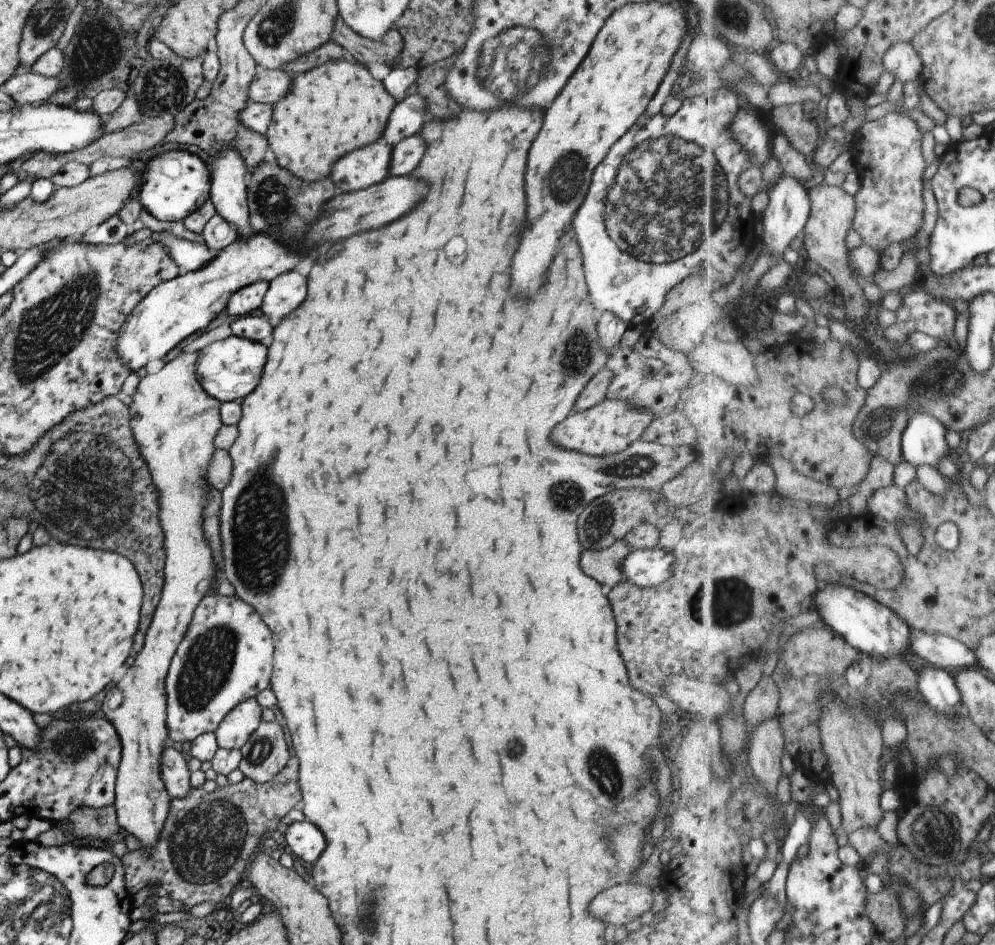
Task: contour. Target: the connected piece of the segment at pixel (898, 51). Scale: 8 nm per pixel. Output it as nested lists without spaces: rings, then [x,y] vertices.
[[[914,42],[896,43],[885,56],[885,68],[898,79],[914,82],[923,78],[925,62]]]

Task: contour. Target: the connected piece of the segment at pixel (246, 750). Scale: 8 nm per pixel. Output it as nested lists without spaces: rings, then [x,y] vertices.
[[[262,721],[240,749],[239,769],[257,783],[271,781],[290,758],[284,732],[276,721]]]

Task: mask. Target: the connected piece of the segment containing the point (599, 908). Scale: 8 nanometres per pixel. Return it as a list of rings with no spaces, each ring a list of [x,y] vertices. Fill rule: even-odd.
[[[626,881],[600,892],[590,904],[590,914],[617,928],[650,911],[652,901],[652,889],[648,885]]]

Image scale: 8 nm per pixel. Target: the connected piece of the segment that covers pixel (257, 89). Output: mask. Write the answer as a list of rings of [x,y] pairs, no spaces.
[[[260,68],[248,89],[248,98],[257,103],[276,104],[290,91],[292,75],[280,69]]]

